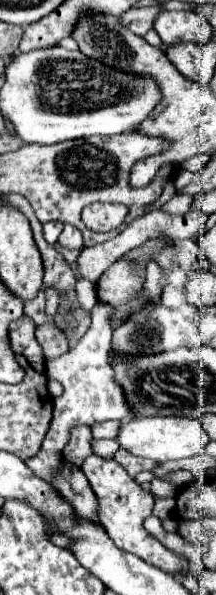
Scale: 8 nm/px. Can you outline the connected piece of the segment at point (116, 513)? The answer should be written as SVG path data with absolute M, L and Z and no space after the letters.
M90 455L82 467L84 475L90 481L90 487L96 495L98 501L98 517L100 517L100 525L104 527L104 531L110 535L110 539L124 551L130 551L134 555L138 555L140 559L144 559L146 563L170 573L176 579L182 579L184 571L188 569L188 561L166 549L158 539L154 539L146 529L144 529L144 519L152 515L152 507L154 507L154 497L152 493L146 493L132 477L128 477L128 473L114 461L114 459L102 459L98 455Z

